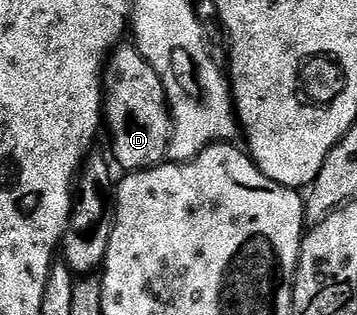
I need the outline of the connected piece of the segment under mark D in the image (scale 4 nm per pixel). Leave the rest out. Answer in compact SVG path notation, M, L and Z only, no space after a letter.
M117 43L113 47L104 69L102 87L104 90L104 115L106 121L106 132L112 135L112 152L110 156L117 165L124 167L125 173L141 172L147 168L157 168L159 164L168 160L168 143L172 137L172 114L168 107L168 96L164 93L162 78L142 58L142 54L136 49L135 43Z

